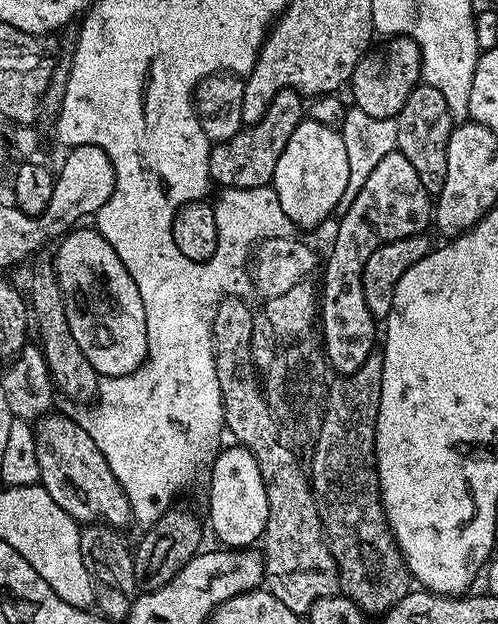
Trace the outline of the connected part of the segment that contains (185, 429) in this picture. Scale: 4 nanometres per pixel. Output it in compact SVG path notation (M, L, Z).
M268 185L266 187L256 187L256 188L226 188L223 189L220 193L220 196L218 200L213 203L213 208L215 210L215 225L218 227L218 246L216 247L216 250L214 254L206 261L202 263L196 263L194 262L193 259L187 258L184 260L184 257L186 257L186 254L183 254L180 256L180 253L182 253L182 250L179 250L176 252L177 248L168 248L168 244L160 244L160 239L158 239L157 236L151 236L151 234L146 234L145 236L139 237L140 245L144 247L144 260L152 260L152 264L156 264L156 268L160 268L160 276L164 276L164 284L160 284L160 288L164 288L164 296L144 296L142 297L142 306L146 310L146 346L148 347L148 353L146 354L146 358L140 365L132 371L130 374L126 374L125 376L106 376L103 377L100 381L100 387L96 389L96 398L94 403L91 405L92 408L89 410L89 412L84 412L82 414L79 413L78 419L81 424L85 425L87 427L87 430L89 434L94 437L96 440L96 445L98 446L98 450L102 450L102 454L106 458L106 462L110 466L110 470L114 470L114 478L118 478L118 482L120 483L120 489L123 490L124 496L128 501L130 502L130 506L132 507L132 519L135 521L135 523L138 525L139 523L141 524L141 529L147 530L151 528L152 524L158 522L160 518L166 512L168 511L169 508L173 507L177 503L176 501L176 495L179 494L180 491L183 490L184 487L187 486L188 483L191 482L192 479L195 478L196 475L199 474L200 472L200 467L207 465L209 461L213 459L214 453L221 447L222 441L220 441L220 432L223 433L225 431L225 426L224 426L224 411L222 410L222 394L218 390L218 370L214 366L214 350L212 349L212 318L214 315L214 308L213 305L210 303L209 305L205 301L207 296L212 296L214 294L218 294L217 296L247 296L246 294L253 293L253 286L252 286L252 277L251 277L251 271L250 271L250 257L255 249L255 246L259 244L263 240L269 240L270 238L280 238L280 237L293 237L296 232L296 227L294 226L292 220L286 217L286 214L284 213L279 201L278 201L278 196L276 196L276 192L274 188L271 185Z

